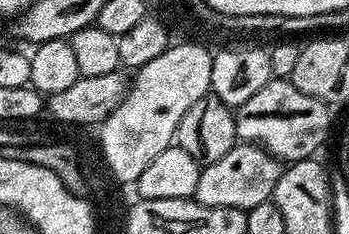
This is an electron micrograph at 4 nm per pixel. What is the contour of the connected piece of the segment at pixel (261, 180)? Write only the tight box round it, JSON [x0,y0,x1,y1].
[193,142,280,210]

